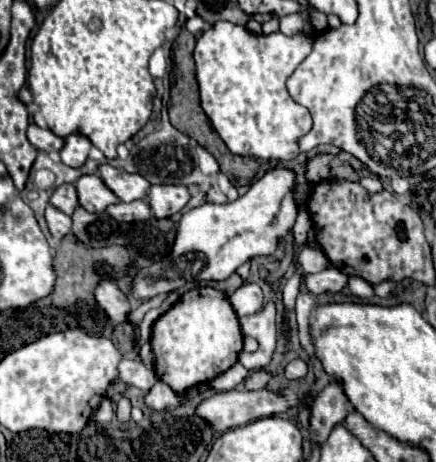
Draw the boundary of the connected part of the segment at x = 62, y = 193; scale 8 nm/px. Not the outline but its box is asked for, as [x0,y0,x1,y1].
[51,184,79,214]

